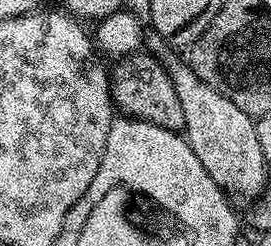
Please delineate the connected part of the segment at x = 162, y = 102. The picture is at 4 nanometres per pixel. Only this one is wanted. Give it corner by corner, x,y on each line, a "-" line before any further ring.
134,51
118,61
121,62
114,67
113,78
107,81
112,104
114,101
124,116
134,117
136,121
150,121
174,131
184,130
183,107
179,107
179,95
175,95
175,87
157,58
148,51

